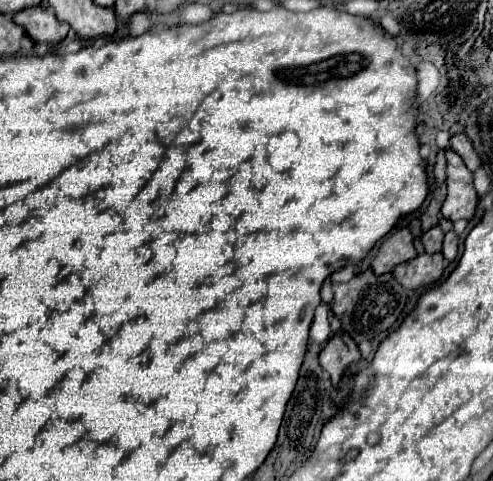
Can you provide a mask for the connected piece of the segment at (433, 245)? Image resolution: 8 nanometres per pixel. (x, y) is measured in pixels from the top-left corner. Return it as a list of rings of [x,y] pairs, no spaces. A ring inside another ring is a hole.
[[[433,226],[429,228],[425,234],[423,234],[423,246],[425,246],[425,252],[433,254],[433,252],[441,252],[441,244],[443,244],[443,230],[439,226]]]

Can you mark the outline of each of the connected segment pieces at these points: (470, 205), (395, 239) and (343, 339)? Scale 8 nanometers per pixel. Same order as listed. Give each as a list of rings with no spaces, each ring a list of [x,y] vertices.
[[[451,148],[445,150],[447,160],[447,198],[441,206],[443,218],[455,222],[459,218],[473,218],[477,206],[477,192],[473,188],[473,176],[463,164],[461,156]]]
[[[401,228],[401,230],[395,230],[393,234],[389,234],[387,240],[379,246],[379,252],[371,262],[371,268],[379,276],[385,272],[391,272],[393,266],[397,266],[405,260],[411,260],[415,256],[417,256],[417,252],[413,248],[413,234],[409,232],[409,228]]]
[[[335,332],[327,344],[323,346],[321,354],[319,354],[319,362],[321,366],[331,374],[331,380],[337,384],[343,370],[351,364],[357,362],[361,358],[357,344],[345,334],[345,332]]]

